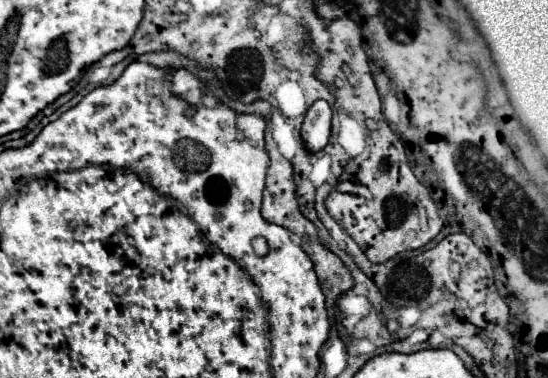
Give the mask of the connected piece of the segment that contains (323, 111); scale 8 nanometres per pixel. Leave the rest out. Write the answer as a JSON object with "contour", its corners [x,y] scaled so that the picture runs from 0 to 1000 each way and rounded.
{"contour":[[[588,265],[573,270],[562,286],[555,323],[551,323],[551,339],[547,339],[547,354],[551,354],[551,370],[566,402],[580,402],[599,381],[602,312],[606,312],[602,280]]]}

